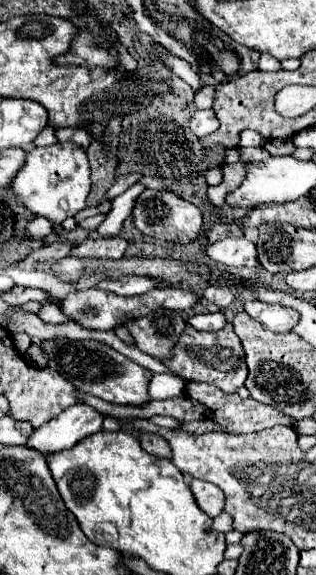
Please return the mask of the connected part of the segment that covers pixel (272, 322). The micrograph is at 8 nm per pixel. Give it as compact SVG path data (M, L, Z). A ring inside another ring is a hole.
M249 299L245 301L245 311L255 317L259 323L263 323L267 329L281 333L281 331L291 331L293 325L299 319L299 313L291 307L283 307L283 305L269 305L257 299Z

